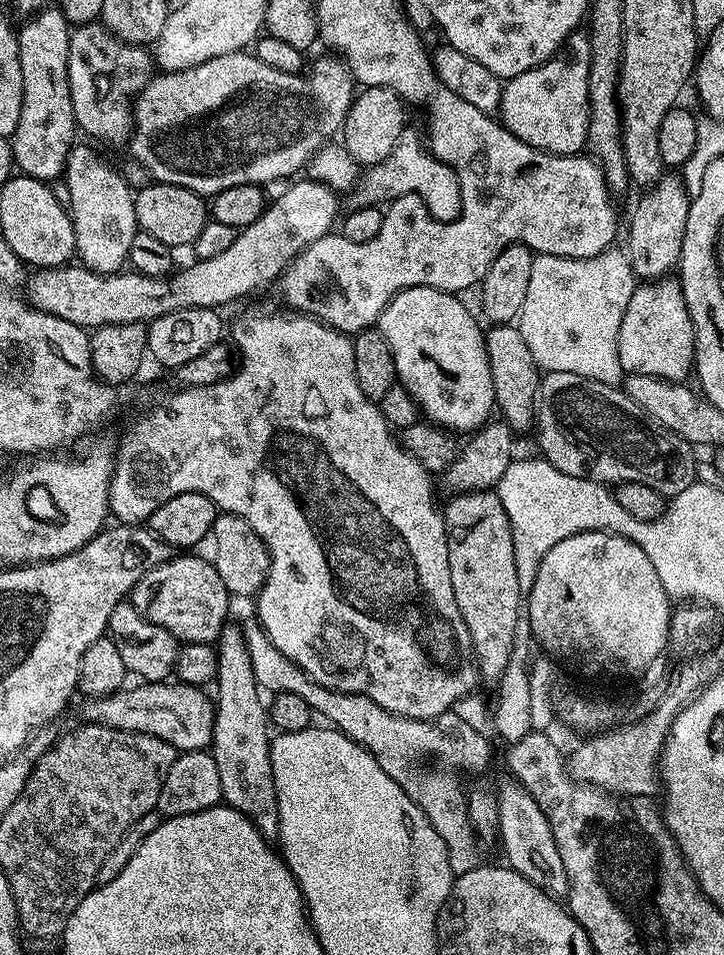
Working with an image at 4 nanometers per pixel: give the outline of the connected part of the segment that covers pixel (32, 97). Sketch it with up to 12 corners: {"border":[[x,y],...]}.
{"border":[[56,6],[19,25],[15,167],[63,177],[78,136],[72,28]]}

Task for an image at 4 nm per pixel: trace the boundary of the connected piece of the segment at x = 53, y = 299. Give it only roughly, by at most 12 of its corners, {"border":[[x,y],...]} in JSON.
{"border":[[290,183],[185,272],[41,268],[26,299],[85,330],[214,308],[333,231],[337,193]]}

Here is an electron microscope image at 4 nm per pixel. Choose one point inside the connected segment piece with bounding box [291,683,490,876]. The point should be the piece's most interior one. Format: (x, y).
(399, 744)

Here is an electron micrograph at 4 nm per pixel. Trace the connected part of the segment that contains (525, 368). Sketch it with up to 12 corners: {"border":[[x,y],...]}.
{"border":[[515,323],[484,333],[499,415],[533,427],[542,370]]}

